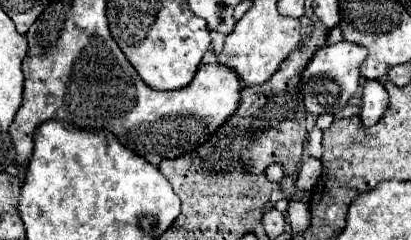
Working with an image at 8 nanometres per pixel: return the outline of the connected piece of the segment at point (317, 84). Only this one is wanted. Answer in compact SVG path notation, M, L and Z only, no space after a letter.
M342 41L342 43L334 43L318 49L318 53L306 65L302 75L302 95L304 95L306 111L310 115L338 113L358 89L360 65L366 61L366 57L368 57L366 47L350 41Z

